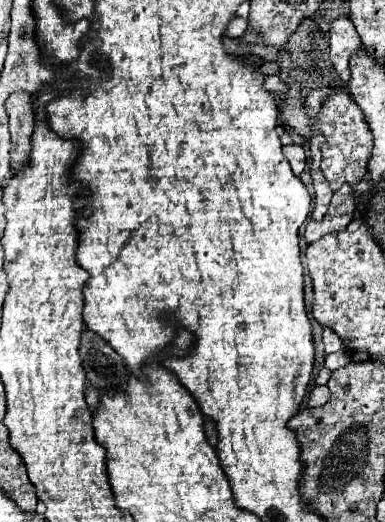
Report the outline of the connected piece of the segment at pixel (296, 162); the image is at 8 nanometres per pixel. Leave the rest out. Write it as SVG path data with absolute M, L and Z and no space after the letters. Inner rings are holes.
M291 144L291 146L283 146L283 154L289 160L289 164L293 168L293 174L295 176L301 176L301 172L305 170L305 164L307 164L305 162L307 160L305 150L301 146L297 146L297 144Z

